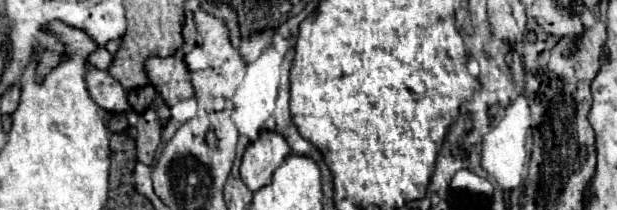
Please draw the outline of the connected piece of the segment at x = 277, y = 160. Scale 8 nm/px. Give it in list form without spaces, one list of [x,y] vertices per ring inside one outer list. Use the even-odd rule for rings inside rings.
[[[263,130],[255,142],[251,142],[243,154],[241,178],[249,190],[259,190],[271,182],[273,172],[289,156],[291,148],[287,140],[271,130]]]

